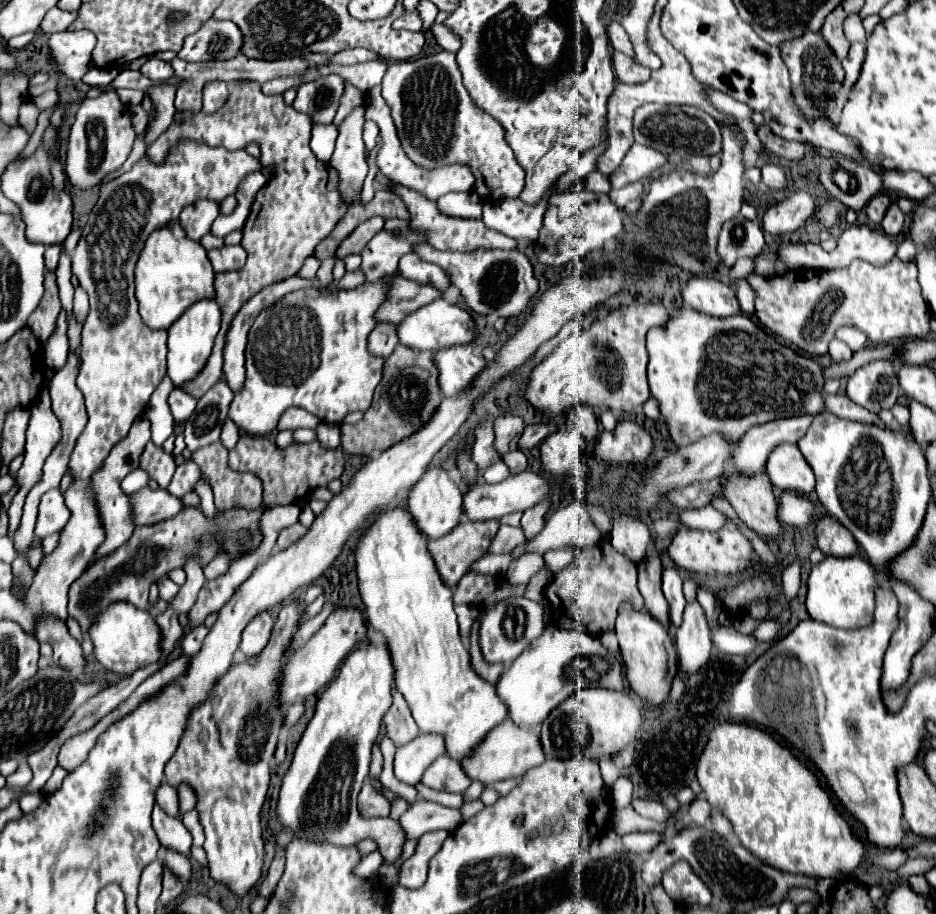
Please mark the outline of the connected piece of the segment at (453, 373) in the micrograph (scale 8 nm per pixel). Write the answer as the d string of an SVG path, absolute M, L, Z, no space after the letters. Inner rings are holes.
M465 344L437 350L433 364L437 368L437 384L441 396L455 396L455 392L465 390L471 384L473 376L481 372L485 360L473 354L471 344Z

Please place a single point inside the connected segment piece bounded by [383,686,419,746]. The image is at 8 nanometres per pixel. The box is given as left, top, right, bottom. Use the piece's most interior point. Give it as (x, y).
(401, 727)

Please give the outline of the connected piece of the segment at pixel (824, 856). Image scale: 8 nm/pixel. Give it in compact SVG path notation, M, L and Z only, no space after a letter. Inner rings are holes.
M719 724L713 728L709 744L697 764L697 780L707 802L731 822L741 844L761 862L781 872L813 878L835 878L841 870L851 874L859 866L863 844L851 834L849 824L835 810L829 792L807 766L763 730L749 724Z

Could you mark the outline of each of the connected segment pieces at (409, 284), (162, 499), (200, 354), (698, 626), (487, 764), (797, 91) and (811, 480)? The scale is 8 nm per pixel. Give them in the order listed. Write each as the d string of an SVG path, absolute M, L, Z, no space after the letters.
M395 276L389 284L389 292L381 304L381 308L375 312L375 320L387 322L387 324L399 324L409 312L441 298L441 292L433 286L421 286L413 280L405 280L403 276Z
M141 488L139 492L129 496L131 502L131 514L133 514L133 526L151 526L161 520L167 520L175 516L183 504L179 498L171 496L167 490L151 490Z
M205 298L205 300L197 300L195 304L191 304L183 316L179 316L169 332L169 340L167 340L167 376L173 380L173 384L181 386L185 380L193 380L193 376L197 376L197 372L201 372L201 368L205 366L205 360L211 354L213 342L217 332L221 330L221 306L213 300L213 298Z
M699 602L687 604L683 624L677 628L675 634L675 646L679 666L685 676L697 674L707 664L713 646L711 646L711 632Z
M511 720L501 722L497 728L493 728L475 748L469 756L465 756L461 760L461 768L465 770L465 774L471 780L479 780L483 784L493 784L497 780L505 780L505 778L513 778L513 776L521 776L525 770L543 764L545 762L545 754L541 752L541 744L535 732L519 728L517 724L513 724Z
M821 30L805 32L803 36L785 40L779 44L779 50L791 72L791 94L795 98L797 108L803 112L807 120L829 118L827 106L829 106L829 100L833 98L831 86L843 86L845 70L841 66L841 60L831 50L831 46L825 42Z
M797 444L777 446L767 460L765 472L771 484L779 490L795 490L811 496L815 492L815 476Z

